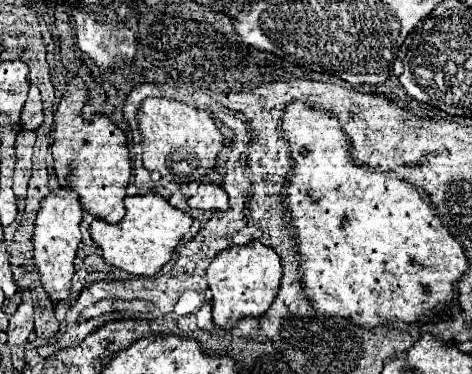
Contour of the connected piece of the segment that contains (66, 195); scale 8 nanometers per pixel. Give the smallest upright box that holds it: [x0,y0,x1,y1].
[32,190,82,302]

